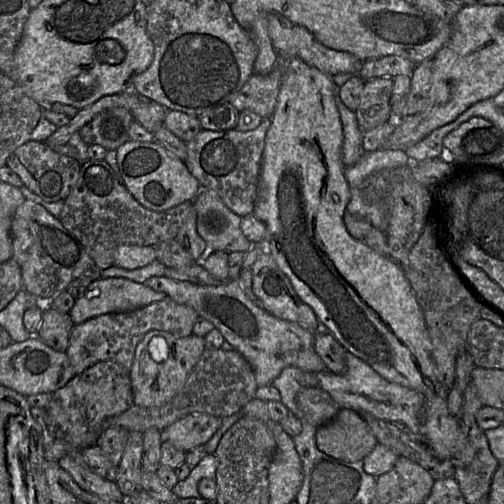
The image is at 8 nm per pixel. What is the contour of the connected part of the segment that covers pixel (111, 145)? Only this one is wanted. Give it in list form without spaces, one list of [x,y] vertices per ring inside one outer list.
[[[121,107],[107,109],[85,124],[79,134],[88,145],[116,150],[130,140],[128,132],[133,122],[131,111]]]

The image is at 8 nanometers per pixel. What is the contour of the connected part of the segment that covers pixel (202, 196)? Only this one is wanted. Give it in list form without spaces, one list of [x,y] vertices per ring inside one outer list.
[[[202,188],[193,200],[198,234],[214,252],[244,252],[253,243],[241,230],[242,218],[231,211],[212,190]]]

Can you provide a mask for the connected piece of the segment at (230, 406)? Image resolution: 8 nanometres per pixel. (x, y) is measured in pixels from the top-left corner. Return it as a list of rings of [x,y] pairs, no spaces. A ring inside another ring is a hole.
[[[205,349],[182,389],[170,401],[155,408],[132,405],[125,412],[104,420],[101,431],[115,426],[142,434],[150,428],[164,431],[173,422],[193,413],[206,413],[225,418],[239,412],[254,399],[257,388],[251,365],[237,350]]]

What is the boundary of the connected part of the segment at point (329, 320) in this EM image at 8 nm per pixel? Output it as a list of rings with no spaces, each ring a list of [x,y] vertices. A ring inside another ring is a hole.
[[[295,57],[290,60],[280,60],[279,66],[284,69],[277,103],[272,116],[270,126],[267,129],[262,155],[261,169],[258,179],[257,198],[253,215],[265,225],[264,248],[272,255],[279,269],[288,277],[299,298],[309,305],[330,334],[350,353],[362,359],[371,366],[379,375],[390,382],[418,391],[424,398],[424,422],[421,426],[421,435],[428,445],[443,443],[447,450],[460,453],[466,445],[465,433],[461,427],[459,418],[450,415],[447,407],[448,391],[440,384],[436,376],[435,363],[432,358],[432,342],[427,329],[423,312],[418,304],[414,292],[406,278],[402,268],[387,255],[382,255],[367,246],[364,241],[353,238],[344,224],[344,214],[350,199],[350,188],[345,178],[346,166],[342,162],[342,145],[344,141],[342,124],[339,111],[335,102],[337,86],[332,76],[329,76],[317,68],[306,64]]]

